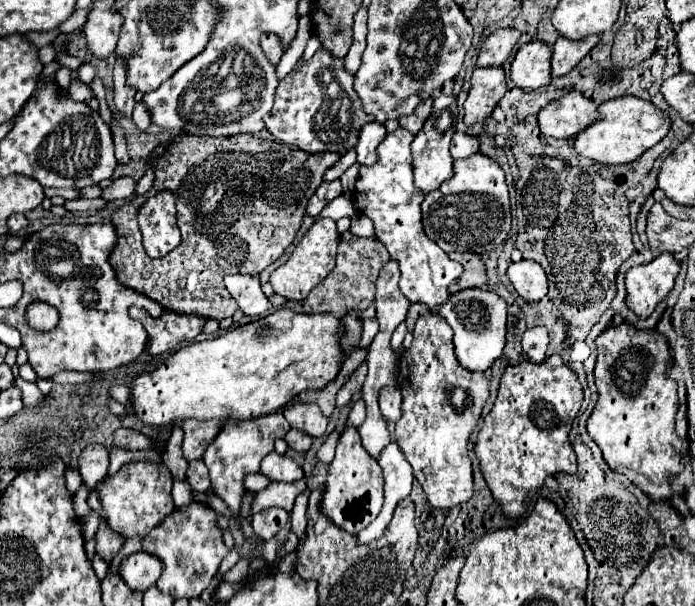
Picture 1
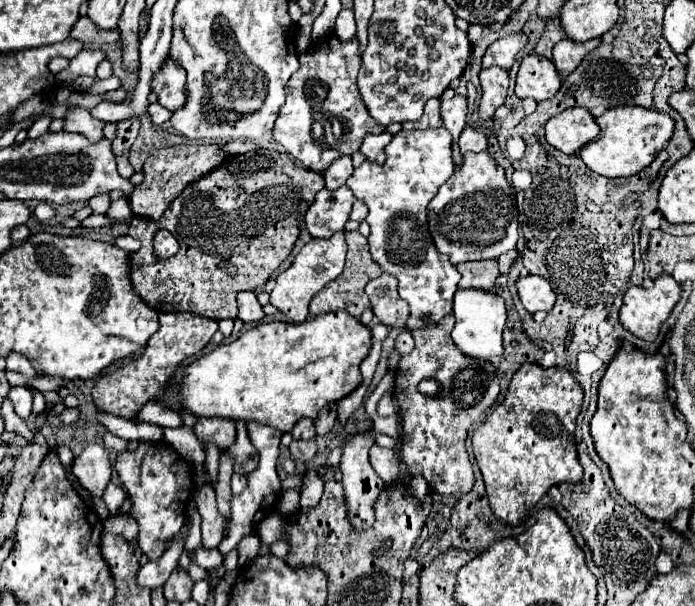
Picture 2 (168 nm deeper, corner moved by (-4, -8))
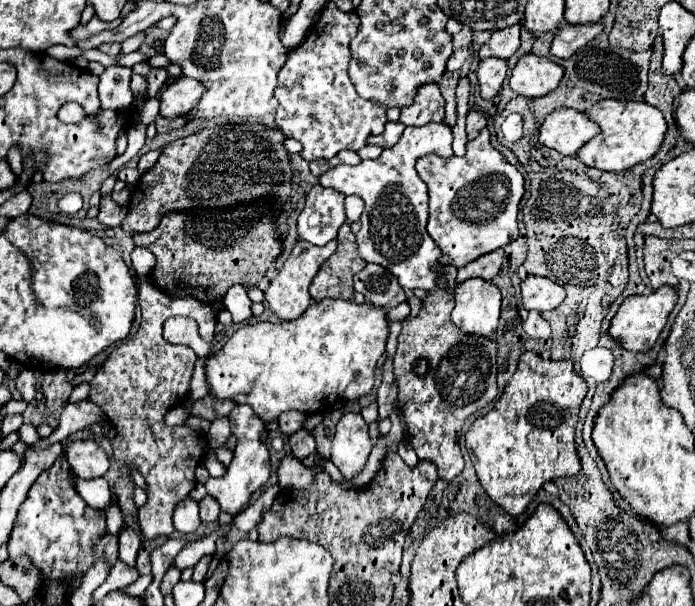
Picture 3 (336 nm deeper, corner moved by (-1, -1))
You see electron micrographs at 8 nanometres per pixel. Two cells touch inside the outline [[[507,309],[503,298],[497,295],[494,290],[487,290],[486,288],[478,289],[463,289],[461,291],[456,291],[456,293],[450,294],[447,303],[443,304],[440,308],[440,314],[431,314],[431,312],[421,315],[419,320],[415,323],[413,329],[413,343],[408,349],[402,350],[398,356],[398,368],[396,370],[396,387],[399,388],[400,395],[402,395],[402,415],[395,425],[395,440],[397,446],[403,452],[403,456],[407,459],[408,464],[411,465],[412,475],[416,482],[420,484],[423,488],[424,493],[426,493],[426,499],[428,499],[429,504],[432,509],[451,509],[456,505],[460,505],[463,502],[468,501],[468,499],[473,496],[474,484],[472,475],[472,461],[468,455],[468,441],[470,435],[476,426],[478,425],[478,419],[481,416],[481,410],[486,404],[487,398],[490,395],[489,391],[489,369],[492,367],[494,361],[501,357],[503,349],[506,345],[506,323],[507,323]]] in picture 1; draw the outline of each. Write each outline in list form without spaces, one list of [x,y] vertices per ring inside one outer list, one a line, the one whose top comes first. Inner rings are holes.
[[[486,288],[463,289],[450,294],[447,303],[440,308],[440,316],[445,318],[445,321],[453,330],[454,350],[460,366],[463,366],[468,371],[489,373],[491,365],[493,365],[496,359],[501,357],[506,345],[507,309],[503,298],[497,295],[496,291],[489,291]]]
[[[428,312],[421,315],[412,334],[413,343],[398,356],[396,387],[402,395],[402,415],[396,421],[395,440],[411,465],[413,478],[423,488],[432,509],[449,510],[473,496],[472,461],[467,444],[490,395],[489,373],[468,371],[460,366],[454,350],[453,330],[440,314]]]

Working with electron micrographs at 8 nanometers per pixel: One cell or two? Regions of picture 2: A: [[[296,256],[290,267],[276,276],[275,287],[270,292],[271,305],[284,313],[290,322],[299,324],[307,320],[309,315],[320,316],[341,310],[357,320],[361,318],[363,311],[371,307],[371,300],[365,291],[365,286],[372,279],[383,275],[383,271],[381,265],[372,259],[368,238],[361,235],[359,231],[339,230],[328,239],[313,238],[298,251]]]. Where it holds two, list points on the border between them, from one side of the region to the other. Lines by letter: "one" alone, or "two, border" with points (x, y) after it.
A: two, border (344, 232), (347, 250), (342, 272), (310, 299), (307, 308), (309, 314)

